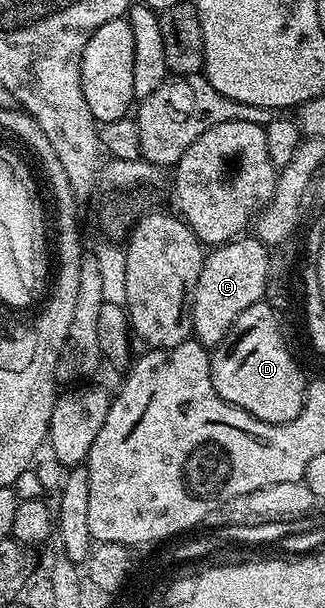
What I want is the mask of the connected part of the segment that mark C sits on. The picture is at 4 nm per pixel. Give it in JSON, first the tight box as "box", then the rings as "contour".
{"box":[190,236,270,348],"contour":[[[239,236],[223,242],[203,257],[200,280],[196,280],[190,303],[192,334],[203,348],[220,345],[228,336],[232,324],[236,324],[240,312],[265,299],[269,258],[270,250],[253,236]]]}

